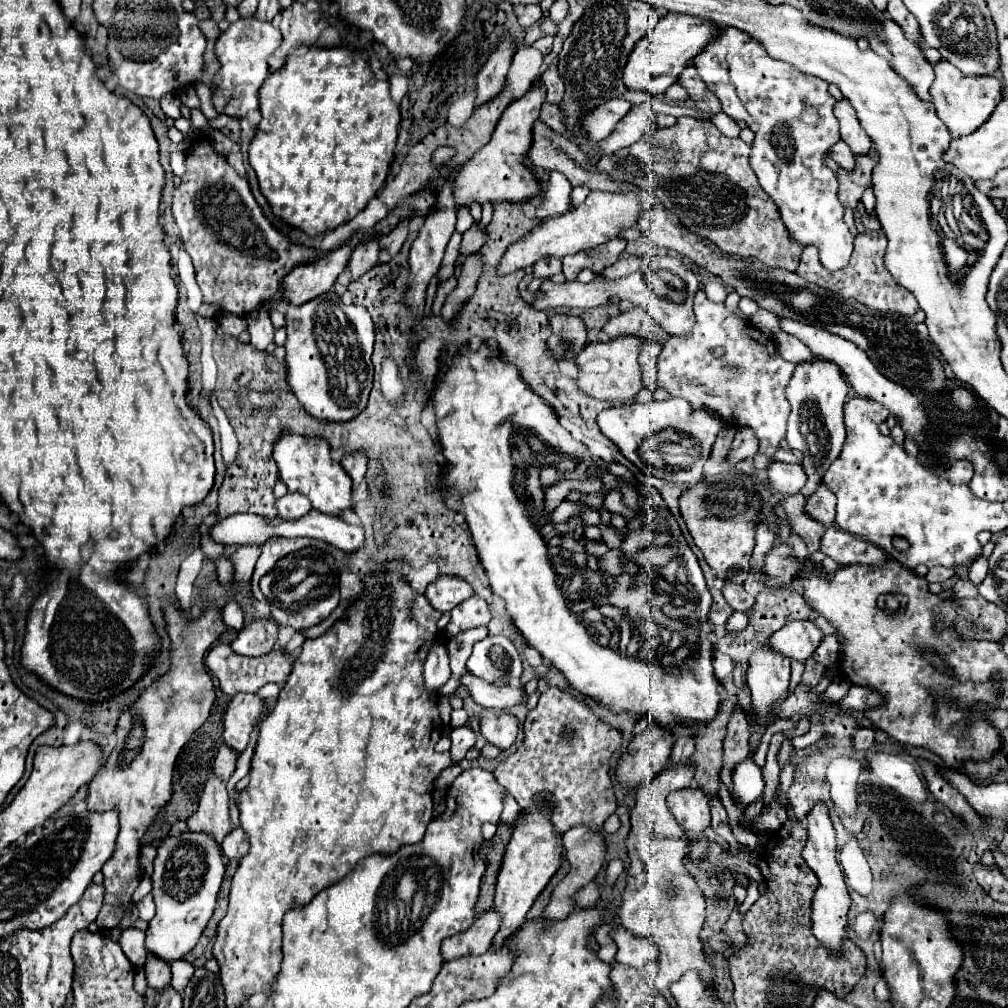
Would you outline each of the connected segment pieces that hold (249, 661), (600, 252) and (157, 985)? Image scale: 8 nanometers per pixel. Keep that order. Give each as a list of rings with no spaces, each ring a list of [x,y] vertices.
[[[222,643],[212,647],[206,655],[206,665],[210,673],[218,679],[220,689],[230,697],[234,697],[236,693],[254,693],[266,683],[284,683],[292,671],[292,661],[294,657],[282,653],[280,649],[272,649],[268,655],[262,655],[262,657],[242,657],[242,655],[236,655],[230,649],[230,645],[222,645]]]
[[[615,238],[596,248],[567,255],[562,259],[564,277],[572,281],[572,279],[576,279],[578,271],[582,271],[582,269],[590,269],[594,273],[600,273],[620,257],[620,253],[624,251],[625,247],[626,241],[624,239]]]
[[[148,955],[146,959],[146,981],[148,981],[148,987],[160,991],[164,987],[170,985],[170,965],[168,963],[162,963],[162,959],[152,959],[152,955]]]

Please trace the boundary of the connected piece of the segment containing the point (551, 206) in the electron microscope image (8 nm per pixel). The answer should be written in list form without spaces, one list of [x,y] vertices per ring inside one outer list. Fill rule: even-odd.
[[[550,171],[550,183],[548,183],[548,195],[544,199],[544,205],[536,209],[536,217],[543,220],[550,215],[560,215],[570,209],[570,191],[572,185],[566,181],[566,177],[560,171]]]

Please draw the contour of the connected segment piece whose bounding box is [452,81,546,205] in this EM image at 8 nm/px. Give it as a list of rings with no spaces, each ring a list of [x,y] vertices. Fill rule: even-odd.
[[[536,81],[528,93],[524,93],[520,99],[514,99],[502,113],[496,131],[490,139],[490,143],[480,149],[468,163],[464,163],[458,173],[454,171],[454,197],[458,205],[470,205],[472,201],[486,203],[486,201],[528,201],[536,195],[540,195],[540,185],[536,177],[532,175],[530,167],[526,163],[526,153],[530,147],[530,131],[534,121],[540,117],[540,107],[546,99],[546,85]]]

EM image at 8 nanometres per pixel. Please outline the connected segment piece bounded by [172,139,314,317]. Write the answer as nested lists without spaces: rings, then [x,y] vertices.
[[[198,139],[190,153],[186,155],[186,173],[182,175],[182,185],[174,191],[172,213],[176,225],[180,227],[180,239],[192,263],[196,267],[196,281],[202,289],[206,303],[216,303],[222,311],[234,315],[248,315],[258,309],[264,301],[272,299],[278,291],[280,279],[288,275],[296,265],[312,259],[312,251],[292,243],[288,235],[278,231],[262,213],[262,207],[256,203],[248,181],[240,177],[220,155],[216,155],[214,147],[208,139]]]

